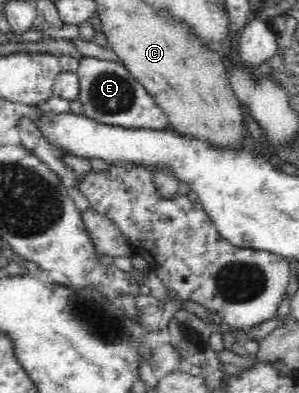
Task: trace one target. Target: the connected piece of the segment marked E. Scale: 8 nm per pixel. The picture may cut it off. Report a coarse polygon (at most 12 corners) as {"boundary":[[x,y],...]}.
{"boundary":[[85,57],[76,74],[86,117],[162,130],[166,115],[116,62]]}

